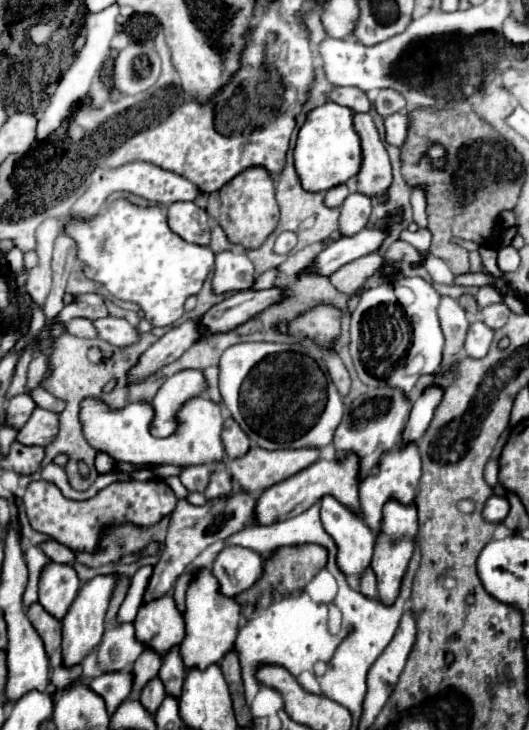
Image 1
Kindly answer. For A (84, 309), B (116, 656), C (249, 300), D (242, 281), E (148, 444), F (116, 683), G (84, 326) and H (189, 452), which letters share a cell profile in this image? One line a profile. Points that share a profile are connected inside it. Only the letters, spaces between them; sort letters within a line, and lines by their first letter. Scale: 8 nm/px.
A
B
C
D
E H
F
G

